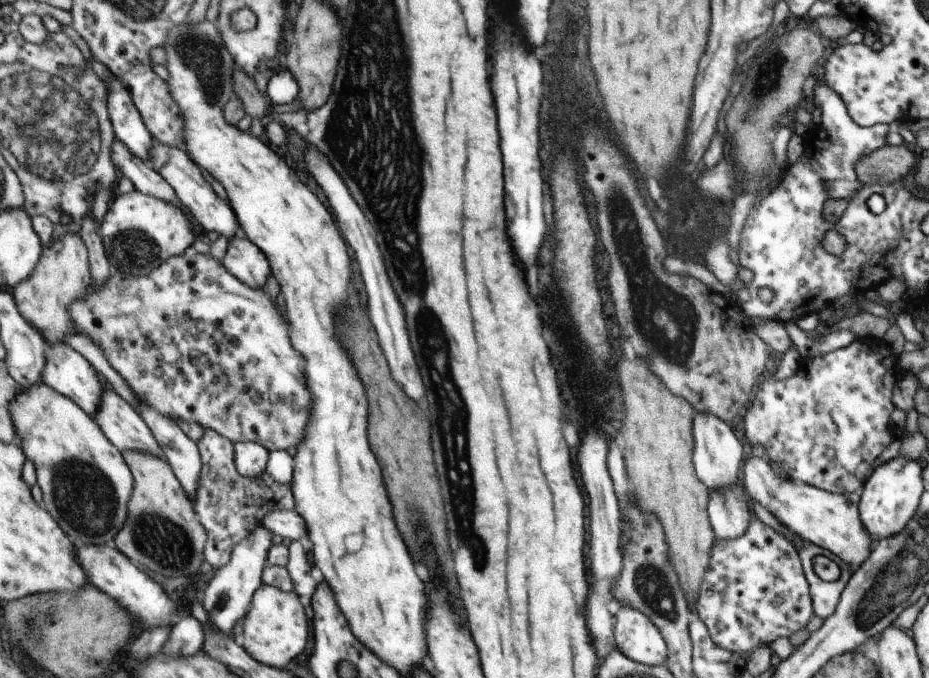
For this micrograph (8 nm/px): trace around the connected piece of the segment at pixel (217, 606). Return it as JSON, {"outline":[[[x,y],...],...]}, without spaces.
{"outline":[[[261,525],[247,540],[243,540],[235,549],[232,560],[217,570],[213,579],[207,586],[201,604],[211,616],[213,628],[233,637],[233,630],[239,620],[245,619],[250,605],[253,603],[255,592],[264,586],[264,571],[268,565],[269,552],[273,547],[273,534]]]}

